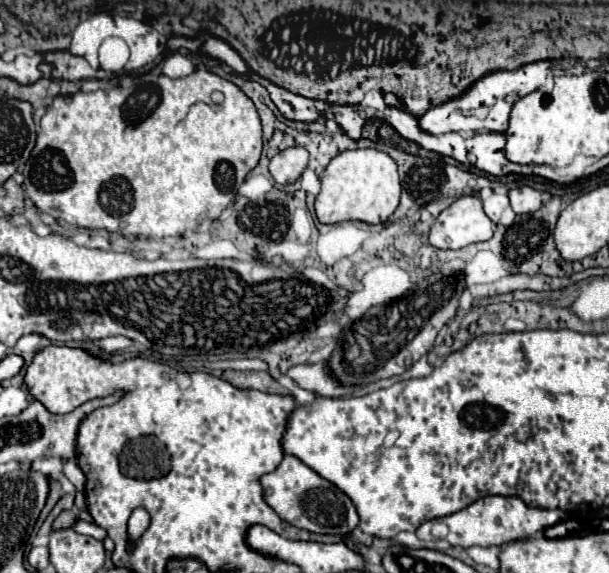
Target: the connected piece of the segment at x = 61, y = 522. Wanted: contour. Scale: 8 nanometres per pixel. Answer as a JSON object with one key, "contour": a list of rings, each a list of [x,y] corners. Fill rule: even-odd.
{"contour":[[[73,510],[63,511],[52,524],[52,529],[58,531],[58,529],[68,529],[70,525],[74,525],[73,522],[76,519],[76,515],[73,514]]]}

